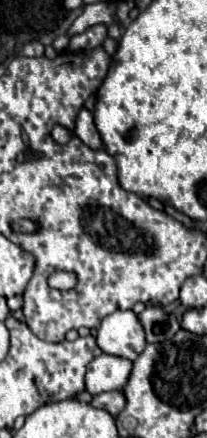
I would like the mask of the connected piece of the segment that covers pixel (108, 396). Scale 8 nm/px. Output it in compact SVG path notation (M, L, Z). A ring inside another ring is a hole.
M122 390L102 392L102 394L96 394L96 396L94 396L92 406L94 406L94 408L108 410L112 416L118 416L118 414L120 414L120 410L126 406L126 398L124 398Z

